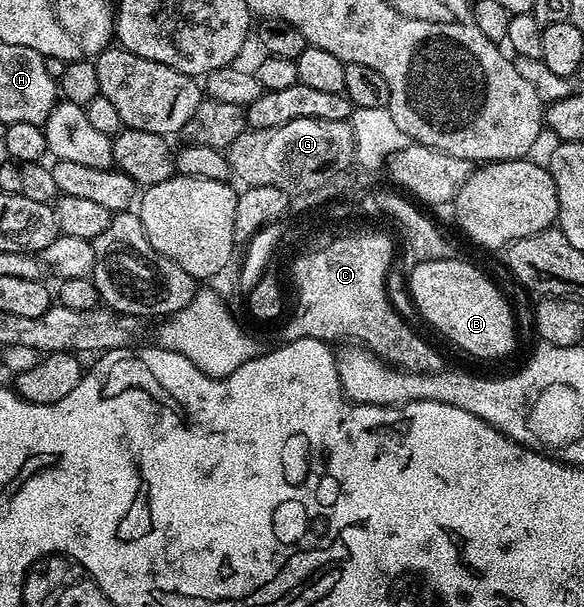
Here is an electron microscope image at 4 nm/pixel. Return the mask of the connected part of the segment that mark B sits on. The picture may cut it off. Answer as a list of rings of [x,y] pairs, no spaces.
[[[461,256],[445,258],[444,260],[424,260],[423,262],[415,261],[414,267],[408,270],[409,291],[412,301],[414,301],[417,313],[420,315],[421,321],[424,320],[434,330],[439,330],[448,341],[454,346],[459,346],[466,354],[471,354],[474,358],[506,358],[514,350],[514,314],[510,311],[510,306],[506,303],[504,295],[498,291],[498,286],[485,274],[482,270],[477,270],[470,262],[465,262]]]

